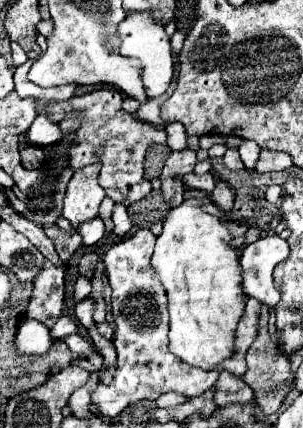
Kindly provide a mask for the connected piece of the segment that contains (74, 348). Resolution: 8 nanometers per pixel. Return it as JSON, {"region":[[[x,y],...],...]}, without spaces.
{"region":[[[73,334],[73,336],[65,338],[65,344],[69,346],[71,352],[75,352],[75,354],[83,354],[89,362],[93,362],[95,368],[101,368],[101,366],[103,366],[103,358],[101,358],[101,354],[97,354],[97,350],[93,348],[93,344],[87,342],[81,334]]]}

